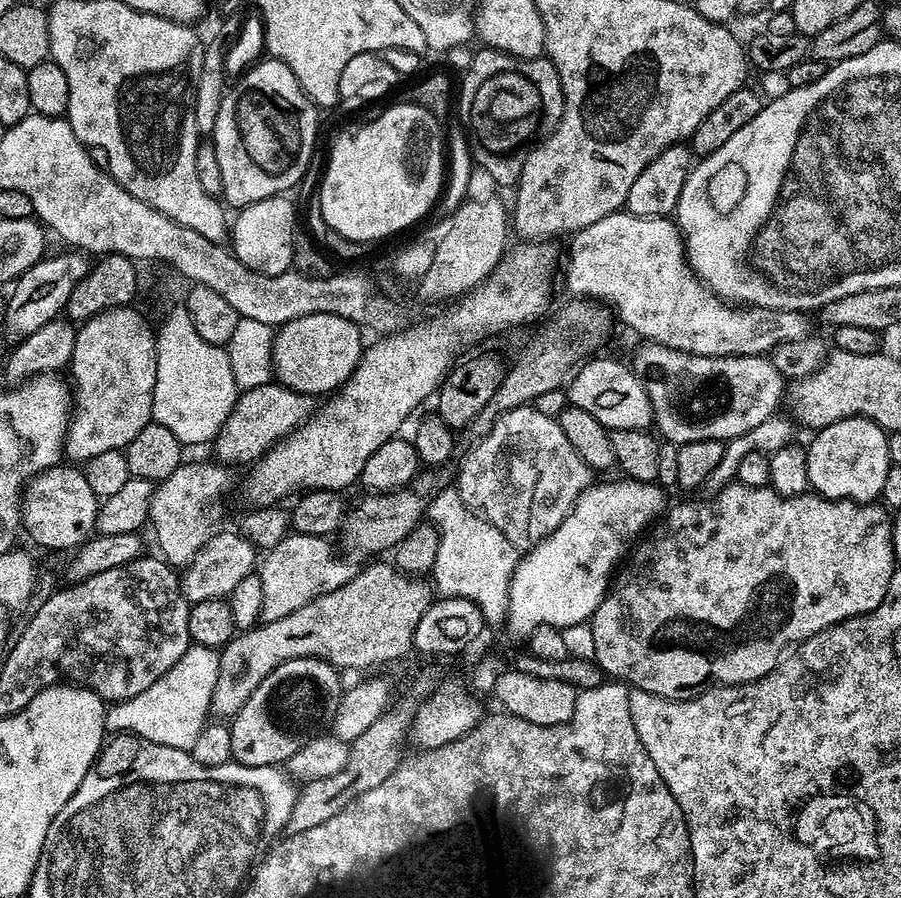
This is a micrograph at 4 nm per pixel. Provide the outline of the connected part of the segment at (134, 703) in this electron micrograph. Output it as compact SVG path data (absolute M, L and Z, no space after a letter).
M192 644L154 686L142 690L129 700L117 700L104 713L104 727L112 734L141 736L143 740L158 742L162 746L174 746L190 750L204 725L209 723L214 698L214 686L218 686L220 654L217 649Z

